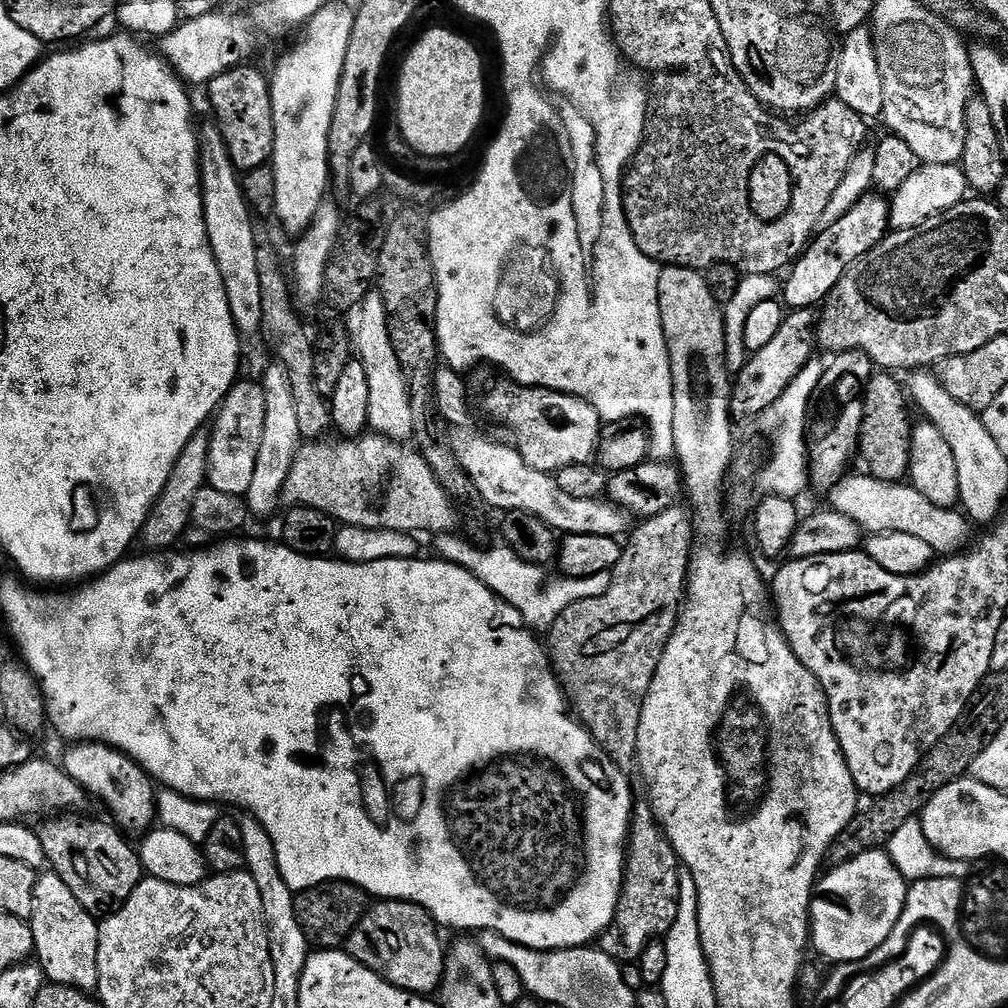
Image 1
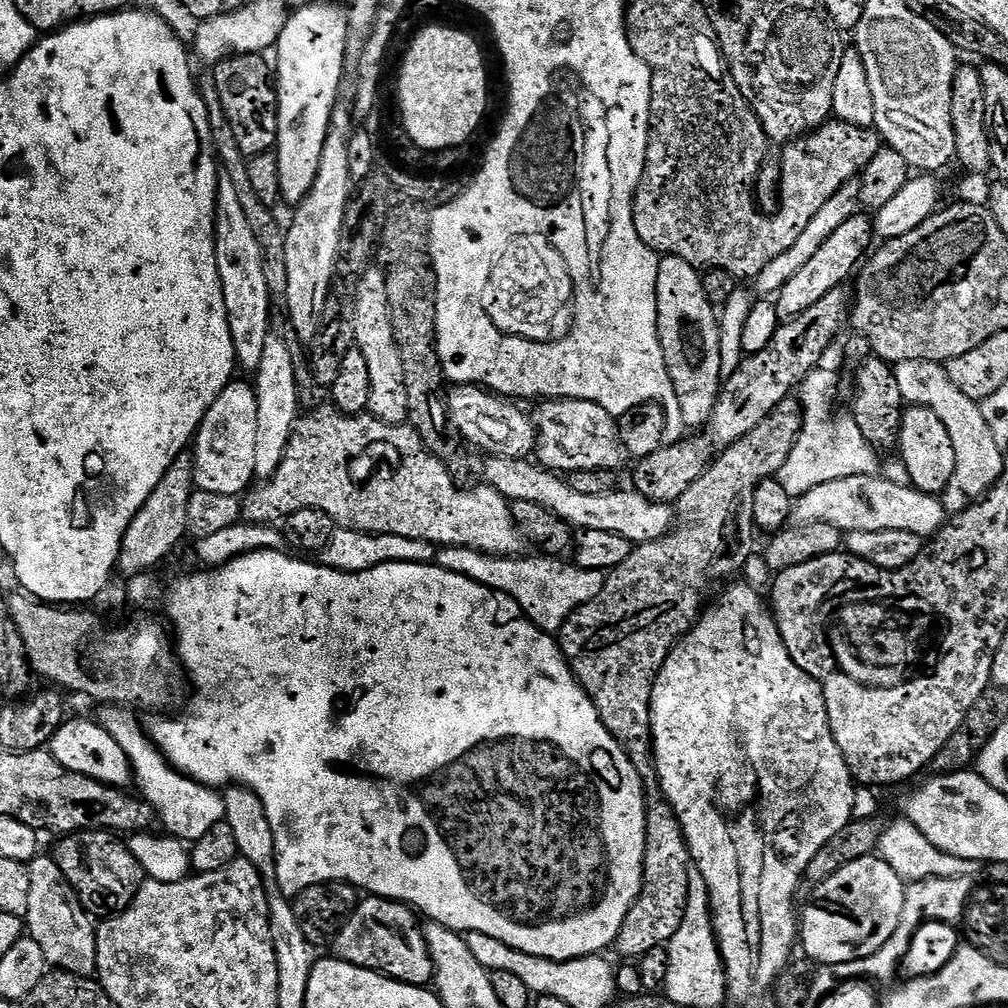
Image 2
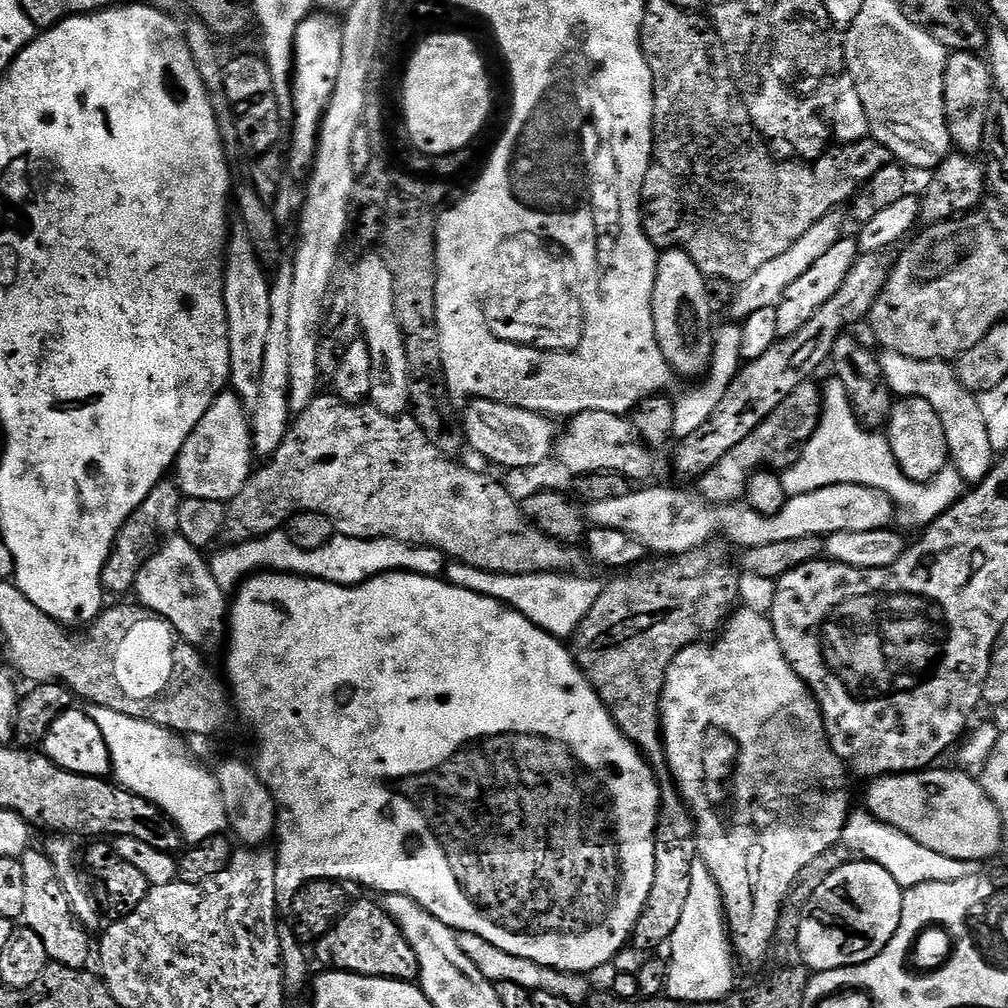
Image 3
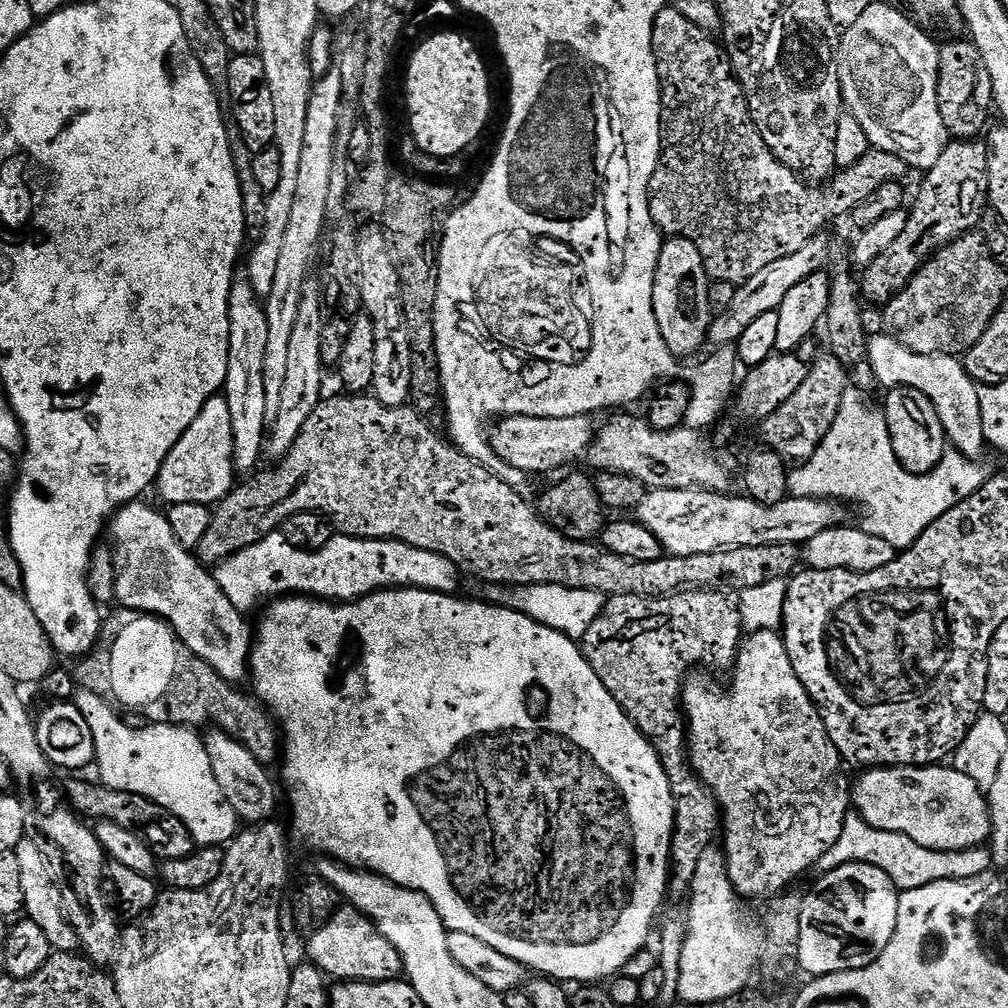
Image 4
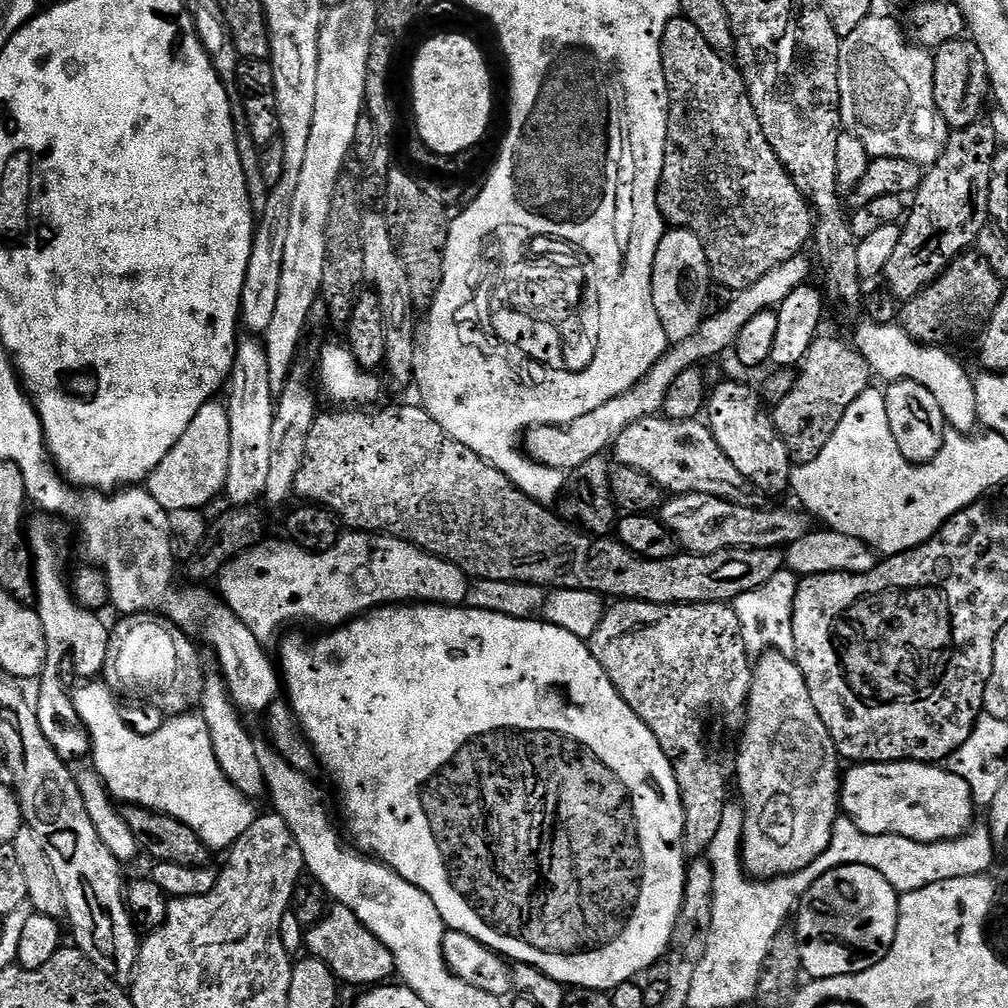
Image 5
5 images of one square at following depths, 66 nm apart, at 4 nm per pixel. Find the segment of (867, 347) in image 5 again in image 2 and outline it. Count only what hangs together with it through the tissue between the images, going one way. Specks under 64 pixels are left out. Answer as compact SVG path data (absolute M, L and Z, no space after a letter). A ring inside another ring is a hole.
M911 360L895 365L895 369L898 378L898 390L902 390L905 405L929 408L934 410L934 414L938 414L938 418L942 418L942 426L946 426L946 430L950 434L950 443L954 445L955 487L960 487L966 495L972 496L968 498L983 497L989 488L996 485L1000 475L1005 472L1004 457L1006 457L1006 452L999 449L997 443L994 442L994 437L990 434L990 429L986 426L986 421L982 416L980 404L975 400L966 398L966 394L962 394L962 390L958 390L958 386L954 386L954 382L950 382L950 374L943 363L934 360Z

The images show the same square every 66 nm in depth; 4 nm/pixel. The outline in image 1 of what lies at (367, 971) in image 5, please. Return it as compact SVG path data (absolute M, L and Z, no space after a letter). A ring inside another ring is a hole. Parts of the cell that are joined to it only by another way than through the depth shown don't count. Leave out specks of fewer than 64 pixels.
M381 899L373 903L348 935L346 951L359 964L374 970L395 988L417 994L432 994L441 987L446 968L446 944L440 941L438 925L420 904L408 900Z

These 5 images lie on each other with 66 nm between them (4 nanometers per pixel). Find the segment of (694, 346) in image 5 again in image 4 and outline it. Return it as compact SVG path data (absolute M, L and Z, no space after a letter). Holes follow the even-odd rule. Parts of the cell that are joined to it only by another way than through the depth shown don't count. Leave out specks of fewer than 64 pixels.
M818 234L794 254L786 258L778 258L778 262L770 262L770 266L762 266L762 270L758 270L754 278L750 278L745 284L737 287L726 312L712 317L712 325L708 327L708 344L712 346L735 345L736 341L742 338L746 326L750 326L750 322L762 318L762 314L777 312L779 308L782 308L782 301L786 299L786 294L790 294L790 290L794 290L798 282L806 282L810 274L821 271L829 256L830 243L828 244L824 234ZM505 416L497 419L490 428L490 443L496 456L502 458L517 473L519 472L556 472L563 464L585 455L594 435L593 417L567 416Z

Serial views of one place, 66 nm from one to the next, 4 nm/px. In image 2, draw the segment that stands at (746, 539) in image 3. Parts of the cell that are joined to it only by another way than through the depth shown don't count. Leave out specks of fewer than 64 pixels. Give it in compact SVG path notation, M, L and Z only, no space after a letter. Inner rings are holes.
M492 456L485 460L488 460L484 464L484 476L488 479L485 480L487 487L501 492L509 502L513 500L534 502L550 510L558 518L562 518L572 525L573 529L602 530L606 534L618 534L631 540L633 545L660 540L673 531L673 509L666 504L650 502L634 490L627 490L628 492L617 490L606 494L578 494L578 490L569 486L567 479L527 459L508 460L505 456ZM884 474L822 482L822 486L814 486L814 490L795 501L792 520L797 524L826 522L842 534L862 530L906 530L906 534L921 538L935 536L946 523L944 504L940 501L943 499L904 484L887 480Z

